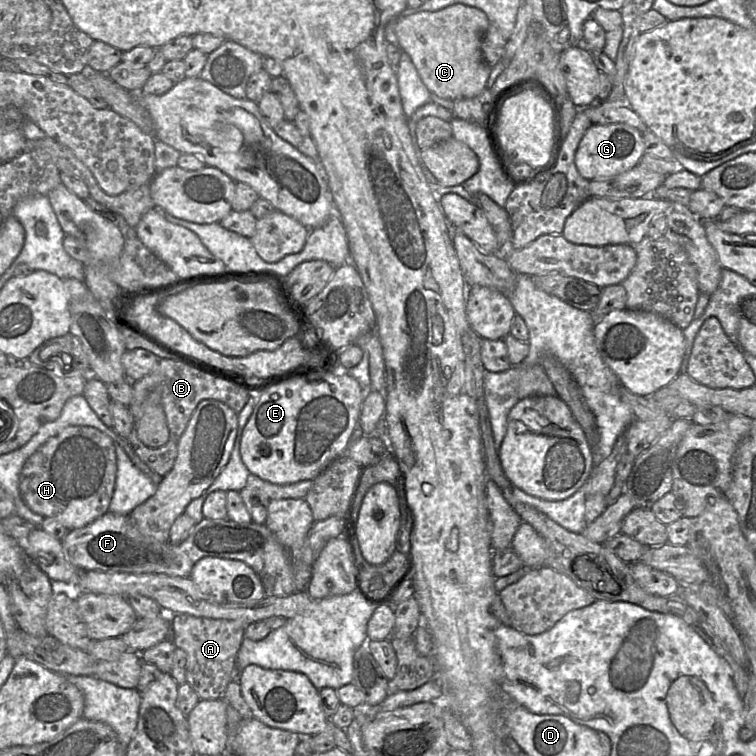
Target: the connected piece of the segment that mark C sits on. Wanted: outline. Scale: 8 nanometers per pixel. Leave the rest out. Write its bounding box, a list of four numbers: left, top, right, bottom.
[395,4,491,101]

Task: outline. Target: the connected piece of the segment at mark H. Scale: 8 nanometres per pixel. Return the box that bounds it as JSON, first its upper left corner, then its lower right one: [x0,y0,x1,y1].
[19,426,116,530]

